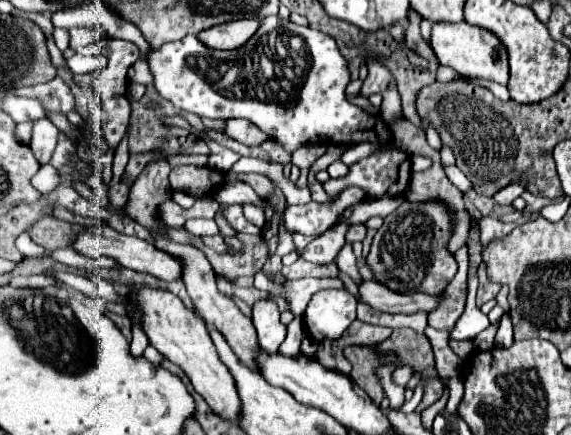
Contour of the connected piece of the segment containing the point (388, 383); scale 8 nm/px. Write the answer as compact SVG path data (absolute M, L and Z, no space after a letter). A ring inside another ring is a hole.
M393 367L391 371L379 371L379 379L383 379L383 389L387 391L387 397L391 401L391 409L393 411L399 411L405 403L405 389L403 387L397 387L393 381L391 381L391 373L393 373Z

